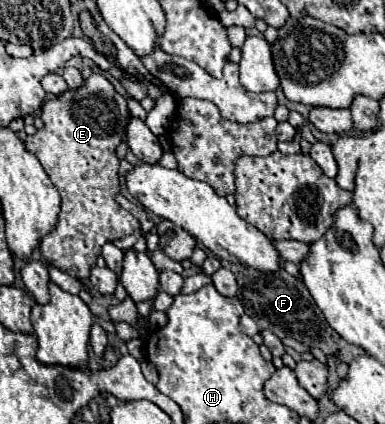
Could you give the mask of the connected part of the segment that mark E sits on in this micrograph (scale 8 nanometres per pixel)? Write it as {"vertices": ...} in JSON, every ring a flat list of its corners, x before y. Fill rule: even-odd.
{"vertices":[[94,71,84,81,82,87,68,89,54,99,46,99,42,103,44,127,38,129,34,135,26,137,26,151,38,157,46,175,58,187,62,197,60,223,52,233,48,233,42,239,39,245,40,253,46,257,50,265,80,281,90,277,90,269,96,265,96,259,100,257,104,243,128,237,130,233,140,229,140,223,126,209,122,209,114,199,120,193,120,177,118,177,120,161,116,157,116,147,124,141,124,133,130,117,132,115,128,109,128,101,120,93,116,93,112,83,102,73]]}

